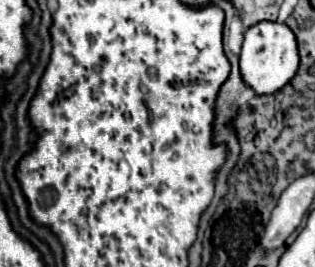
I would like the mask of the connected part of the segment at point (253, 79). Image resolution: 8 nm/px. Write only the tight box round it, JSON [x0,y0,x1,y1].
[239,21,299,95]

